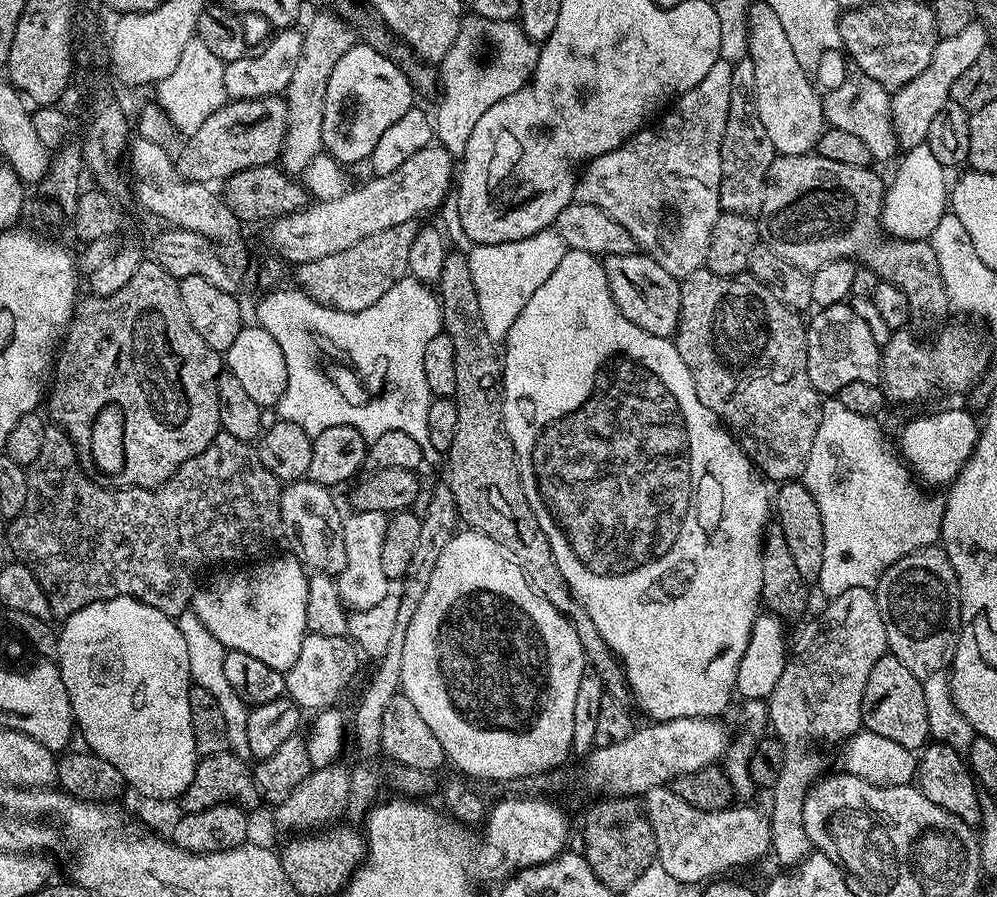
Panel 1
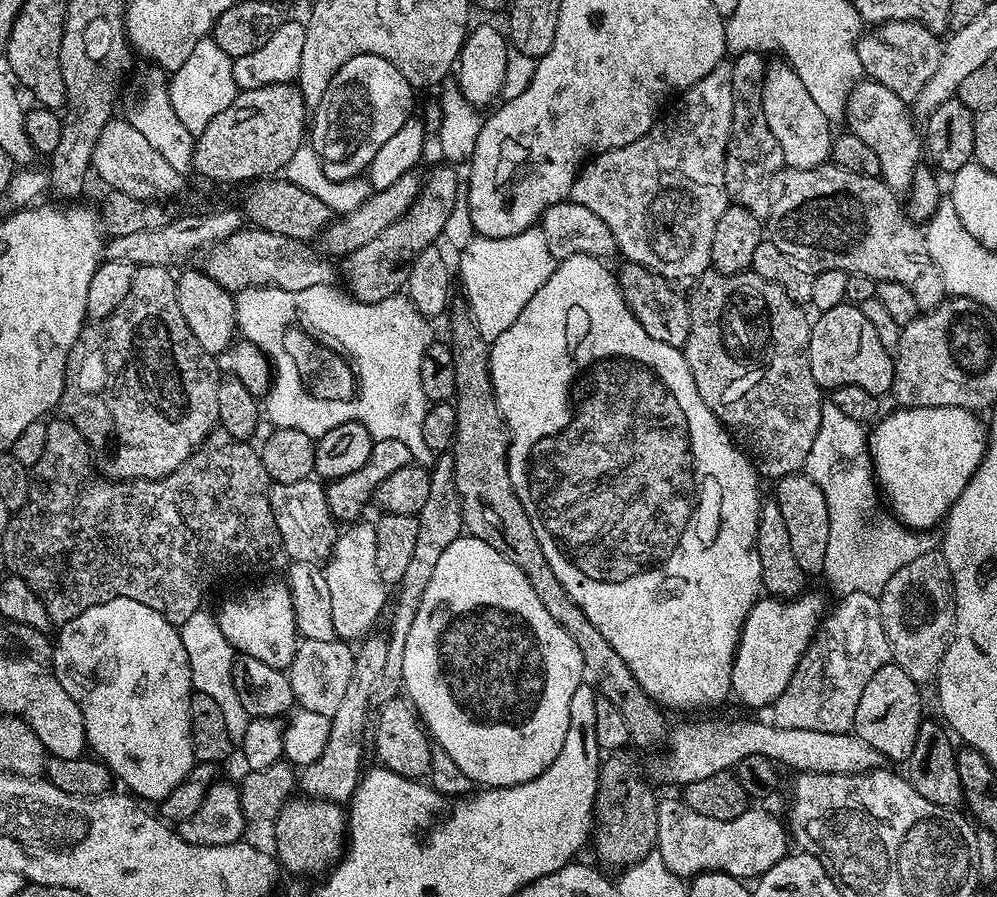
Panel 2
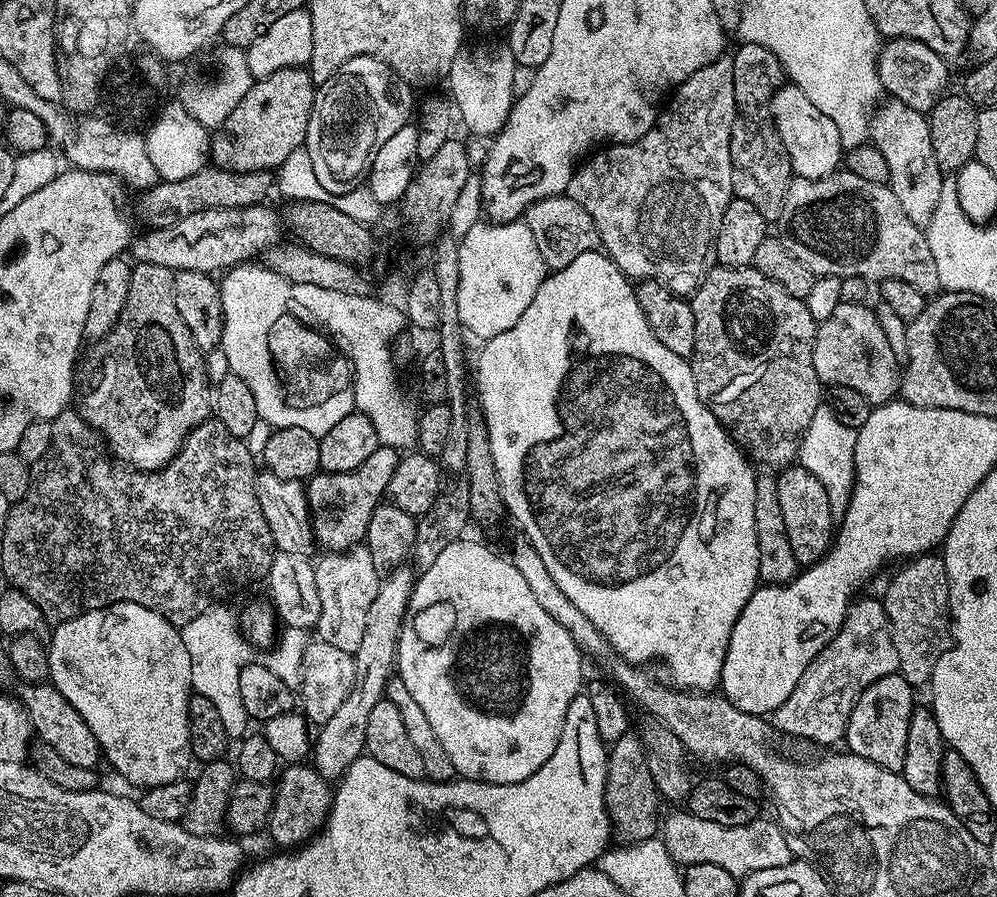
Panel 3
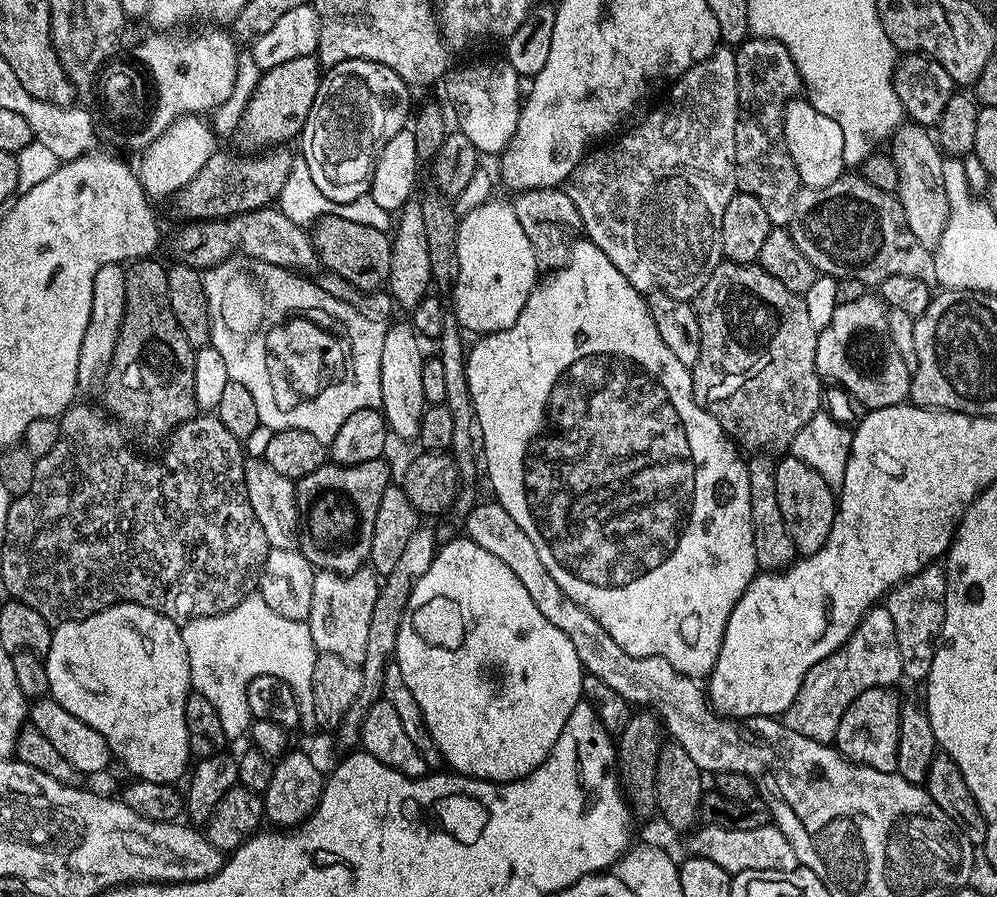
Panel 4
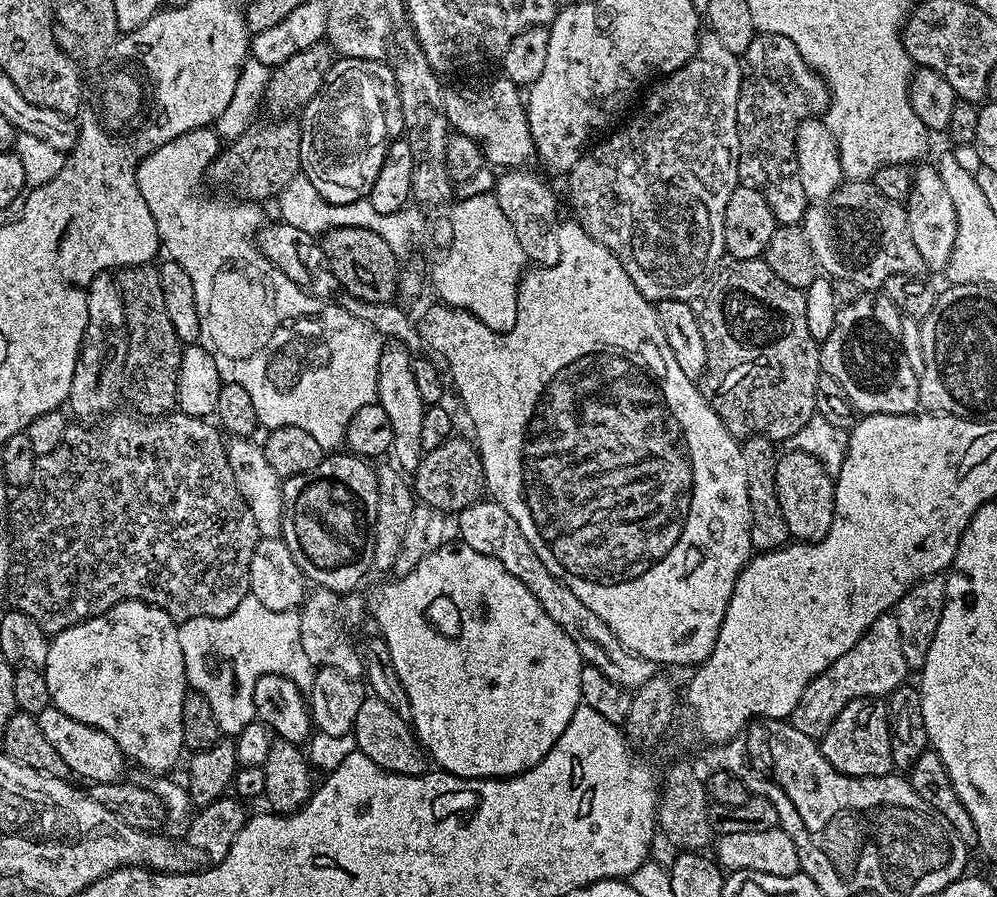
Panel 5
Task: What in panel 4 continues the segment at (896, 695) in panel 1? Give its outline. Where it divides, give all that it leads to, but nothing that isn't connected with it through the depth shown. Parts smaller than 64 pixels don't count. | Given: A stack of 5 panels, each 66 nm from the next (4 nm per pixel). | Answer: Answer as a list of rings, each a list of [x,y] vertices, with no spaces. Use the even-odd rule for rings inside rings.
[[[871,688],[866,694],[858,694],[854,702],[842,714],[834,747],[841,756],[855,764],[866,766],[879,772],[895,772],[898,766],[898,718],[900,717],[901,697],[895,696],[892,688]]]

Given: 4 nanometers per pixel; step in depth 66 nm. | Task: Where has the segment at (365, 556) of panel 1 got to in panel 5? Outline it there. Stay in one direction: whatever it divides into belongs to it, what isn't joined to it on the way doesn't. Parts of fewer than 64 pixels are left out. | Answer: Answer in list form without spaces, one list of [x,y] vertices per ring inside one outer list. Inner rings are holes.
[[[317,587],[307,593],[306,599],[299,609],[300,637],[302,650],[306,650],[306,658],[317,669],[333,668],[346,674],[352,680],[360,680],[364,674],[364,661],[357,645],[348,637],[348,628],[352,628],[363,616],[366,616],[366,600],[360,594],[341,594],[331,592],[329,588]]]

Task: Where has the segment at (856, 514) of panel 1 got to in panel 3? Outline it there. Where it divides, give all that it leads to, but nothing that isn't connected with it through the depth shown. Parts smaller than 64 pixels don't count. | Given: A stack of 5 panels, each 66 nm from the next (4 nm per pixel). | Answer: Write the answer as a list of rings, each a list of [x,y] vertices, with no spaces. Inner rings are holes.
[[[822,402],[814,412],[810,426],[800,442],[799,463],[810,470],[810,474],[825,486],[833,517],[840,518],[848,508],[856,481],[854,448],[857,442],[857,429],[842,422],[828,403]]]

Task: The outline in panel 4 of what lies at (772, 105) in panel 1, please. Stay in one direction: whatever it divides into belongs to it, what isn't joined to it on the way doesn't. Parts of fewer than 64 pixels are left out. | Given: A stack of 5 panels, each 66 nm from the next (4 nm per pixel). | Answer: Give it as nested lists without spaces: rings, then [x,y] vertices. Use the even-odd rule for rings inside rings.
[[[797,98],[784,107],[784,137],[803,187],[830,186],[830,182],[838,182],[838,178],[845,175],[842,129],[839,128],[838,122],[834,122],[834,118],[826,118],[826,114],[818,111],[812,105],[811,99]]]

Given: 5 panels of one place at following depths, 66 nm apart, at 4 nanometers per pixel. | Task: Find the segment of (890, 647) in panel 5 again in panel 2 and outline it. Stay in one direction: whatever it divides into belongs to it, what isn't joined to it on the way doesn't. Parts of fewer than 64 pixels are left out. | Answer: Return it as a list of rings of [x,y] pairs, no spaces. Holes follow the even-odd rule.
[[[850,592],[841,595],[836,601],[837,604],[831,605],[830,611],[821,619],[820,627],[816,629],[816,635],[812,637],[808,648],[802,654],[802,658],[798,662],[798,666],[794,670],[794,674],[790,678],[790,682],[786,686],[786,690],[782,690],[782,694],[778,697],[775,704],[771,705],[771,719],[778,728],[801,728],[802,730],[822,730],[823,732],[847,732],[852,728],[854,722],[854,710],[858,710],[858,698],[862,698],[862,690],[866,690],[866,682],[870,682],[870,678],[874,678],[876,671],[882,666],[886,666],[892,660],[892,651],[890,650],[890,642],[886,638],[886,630],[882,626],[882,614],[880,613],[880,602],[877,597],[870,593]]]

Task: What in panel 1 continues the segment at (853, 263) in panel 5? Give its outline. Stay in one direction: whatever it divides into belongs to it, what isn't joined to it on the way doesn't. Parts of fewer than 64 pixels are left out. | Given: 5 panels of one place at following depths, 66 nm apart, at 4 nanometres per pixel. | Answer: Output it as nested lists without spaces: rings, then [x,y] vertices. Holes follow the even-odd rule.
[[[818,154],[806,156],[777,155],[770,166],[768,179],[764,189],[764,201],[758,217],[760,240],[774,250],[786,262],[798,266],[803,272],[818,271],[826,262],[853,260],[863,267],[874,270],[879,280],[890,282],[906,294],[910,302],[912,320],[921,320],[924,324],[932,324],[935,320],[943,321],[944,315],[950,312],[946,286],[942,282],[942,270],[938,270],[938,258],[934,254],[928,240],[894,240],[889,238],[881,223],[880,215],[884,205],[885,181],[872,172],[871,167],[846,166],[846,162],[830,162],[830,158],[822,158]]]

